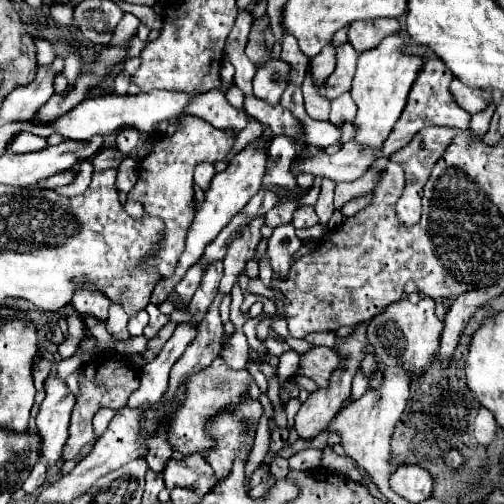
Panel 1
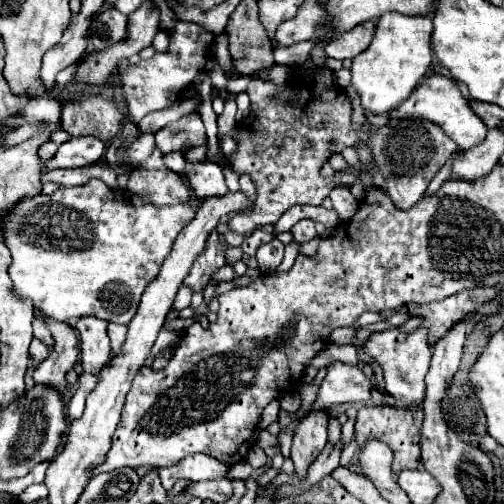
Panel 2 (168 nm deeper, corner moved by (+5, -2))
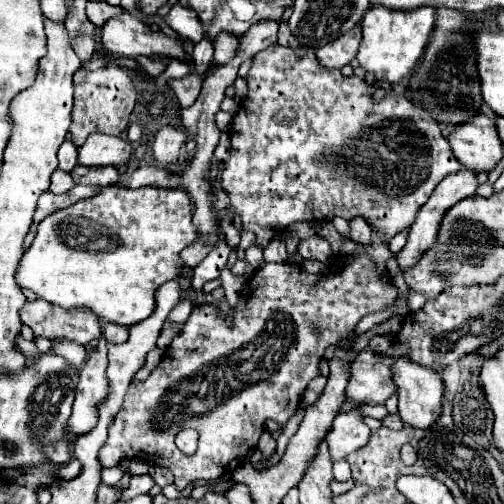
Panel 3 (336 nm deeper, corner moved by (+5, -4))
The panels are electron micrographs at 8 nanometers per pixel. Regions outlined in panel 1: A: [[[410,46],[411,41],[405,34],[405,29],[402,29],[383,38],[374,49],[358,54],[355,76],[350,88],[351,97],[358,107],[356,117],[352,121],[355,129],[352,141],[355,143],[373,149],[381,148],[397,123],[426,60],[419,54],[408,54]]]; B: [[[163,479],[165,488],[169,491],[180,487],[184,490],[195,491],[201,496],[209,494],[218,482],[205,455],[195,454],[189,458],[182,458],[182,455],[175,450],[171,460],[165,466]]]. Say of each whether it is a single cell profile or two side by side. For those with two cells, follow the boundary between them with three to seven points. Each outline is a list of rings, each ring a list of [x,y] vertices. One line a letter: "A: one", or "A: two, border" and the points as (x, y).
A: one
B: one

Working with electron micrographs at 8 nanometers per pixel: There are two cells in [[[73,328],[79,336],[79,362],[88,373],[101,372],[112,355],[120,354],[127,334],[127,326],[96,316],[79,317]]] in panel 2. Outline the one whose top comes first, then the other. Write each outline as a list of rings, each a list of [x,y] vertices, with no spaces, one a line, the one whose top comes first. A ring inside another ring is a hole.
[[[96,316],[79,317],[73,322],[79,336],[79,362],[84,372],[101,372],[109,362],[112,354],[107,326],[107,321]]]
[[[108,322],[107,335],[111,342],[111,354],[120,354],[122,346],[125,343],[127,326]]]

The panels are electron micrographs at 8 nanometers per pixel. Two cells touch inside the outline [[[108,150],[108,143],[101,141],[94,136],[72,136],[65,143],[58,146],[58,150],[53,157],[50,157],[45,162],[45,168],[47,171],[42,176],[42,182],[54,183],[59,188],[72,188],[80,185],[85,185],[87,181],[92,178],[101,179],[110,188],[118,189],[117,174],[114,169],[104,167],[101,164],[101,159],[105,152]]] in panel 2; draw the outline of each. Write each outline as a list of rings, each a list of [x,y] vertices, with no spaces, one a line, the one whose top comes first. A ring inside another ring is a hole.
[[[72,136],[58,146],[53,157],[45,162],[47,171],[72,169],[101,162],[108,150],[108,143],[94,136]]]
[[[99,163],[79,168],[45,171],[42,182],[43,184],[54,183],[59,188],[72,188],[85,185],[92,178],[101,179],[110,188],[118,189],[117,174],[114,169],[104,167]]]

